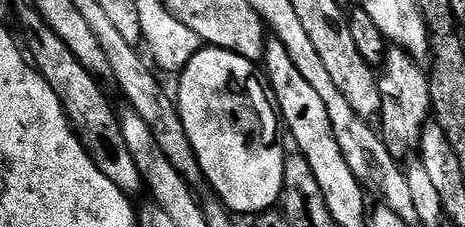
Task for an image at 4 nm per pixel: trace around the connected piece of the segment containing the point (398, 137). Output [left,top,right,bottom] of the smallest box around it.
[378,46,432,161]

